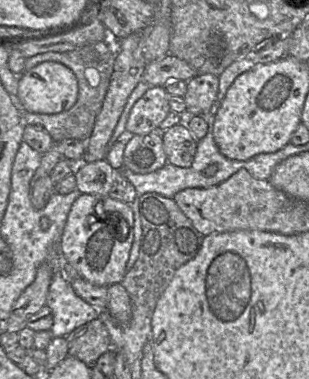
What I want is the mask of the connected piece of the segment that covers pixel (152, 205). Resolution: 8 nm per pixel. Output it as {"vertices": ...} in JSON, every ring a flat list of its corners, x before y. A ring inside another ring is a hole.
{"vertices":[[156,193,144,194,139,202,139,213,142,224,139,255,121,284,133,305,154,310,175,272,196,256,205,236,194,228,190,219,172,198]]}

